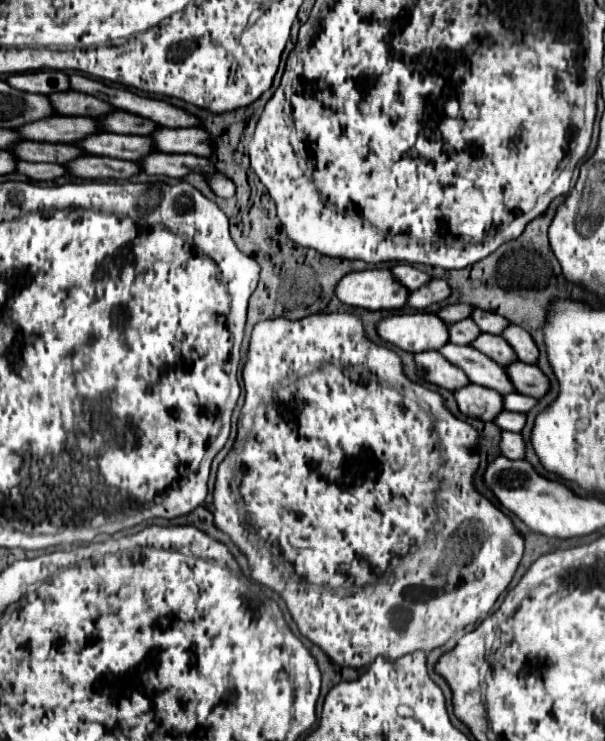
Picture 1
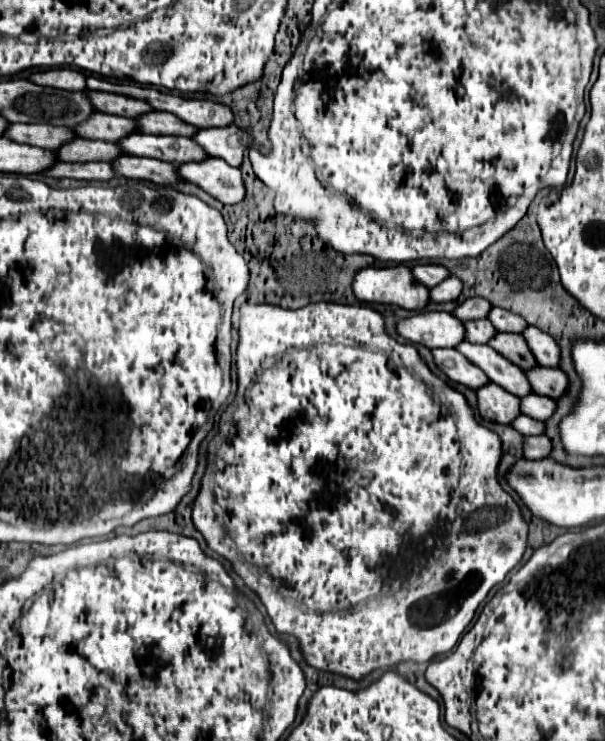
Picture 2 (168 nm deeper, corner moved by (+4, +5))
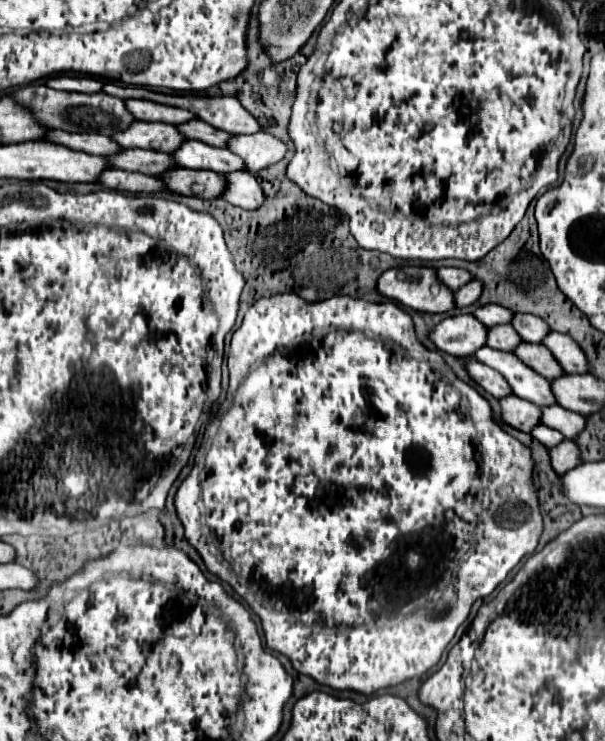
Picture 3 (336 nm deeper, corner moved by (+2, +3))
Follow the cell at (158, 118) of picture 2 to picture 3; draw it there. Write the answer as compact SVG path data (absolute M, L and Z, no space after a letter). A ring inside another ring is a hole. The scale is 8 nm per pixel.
M192 119L184 125L178 125L178 129L188 137L188 139L198 139L202 143L208 143L208 145L214 145L214 147L228 147L228 139L234 137L226 131L220 131L220 129L214 129L212 125L204 123L202 119Z

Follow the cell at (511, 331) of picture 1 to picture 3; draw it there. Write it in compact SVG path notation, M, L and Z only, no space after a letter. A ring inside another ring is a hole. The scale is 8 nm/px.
M552 331L544 343L556 357L556 361L566 369L566 373L586 373L586 355L582 353L580 345L574 343L570 335Z

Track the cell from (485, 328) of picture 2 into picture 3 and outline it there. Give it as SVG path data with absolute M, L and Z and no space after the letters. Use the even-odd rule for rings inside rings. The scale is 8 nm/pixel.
M496 325L488 331L488 347L498 351L514 351L522 343L522 337L512 325Z

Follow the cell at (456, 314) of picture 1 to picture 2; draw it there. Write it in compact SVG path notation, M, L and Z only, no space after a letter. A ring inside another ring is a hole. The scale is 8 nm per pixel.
M472 297L472 299L466 299L464 303L460 303L452 313L456 315L456 319L460 321L470 321L470 319L484 319L490 311L490 303L482 297Z

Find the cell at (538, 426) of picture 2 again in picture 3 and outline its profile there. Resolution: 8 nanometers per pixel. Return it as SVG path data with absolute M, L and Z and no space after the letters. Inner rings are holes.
M538 425L538 427L534 427L532 437L534 437L534 439L538 439L538 441L540 441L542 445L546 445L548 449L564 441L564 435L562 435L560 431L554 431L554 429L546 427L546 425Z

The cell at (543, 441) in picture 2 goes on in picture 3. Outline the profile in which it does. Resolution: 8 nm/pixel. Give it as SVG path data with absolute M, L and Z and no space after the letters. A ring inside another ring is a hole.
M564 439L560 445L552 447L550 457L552 457L552 467L558 475L568 473L570 469L584 463L582 457L578 457L578 445L574 445L574 441L570 439Z

